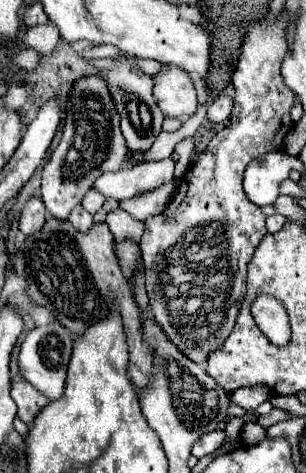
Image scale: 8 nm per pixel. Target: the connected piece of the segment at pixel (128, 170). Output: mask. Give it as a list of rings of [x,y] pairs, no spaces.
[[[171,157],[161,161],[145,161],[135,167],[123,167],[115,173],[103,173],[93,187],[105,197],[123,201],[173,181],[173,169],[175,161]]]

